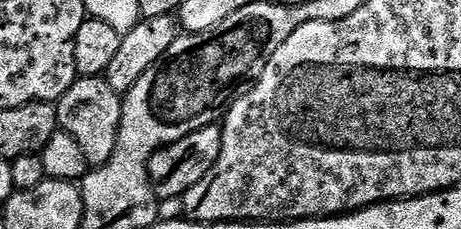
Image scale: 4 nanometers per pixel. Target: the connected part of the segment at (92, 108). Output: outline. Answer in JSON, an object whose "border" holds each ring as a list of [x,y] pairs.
{"border":[[[79,77],[64,95],[57,101],[55,109],[60,128],[81,145],[85,153],[88,168],[94,169],[105,165],[113,157],[117,145],[117,133],[121,125],[123,101],[121,96],[108,85],[103,77]]]}

